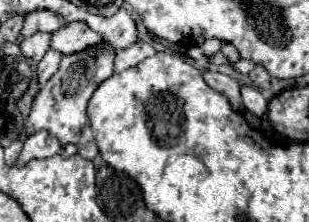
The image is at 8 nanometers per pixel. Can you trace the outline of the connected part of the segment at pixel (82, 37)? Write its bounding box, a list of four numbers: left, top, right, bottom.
[51,22,103,54]

